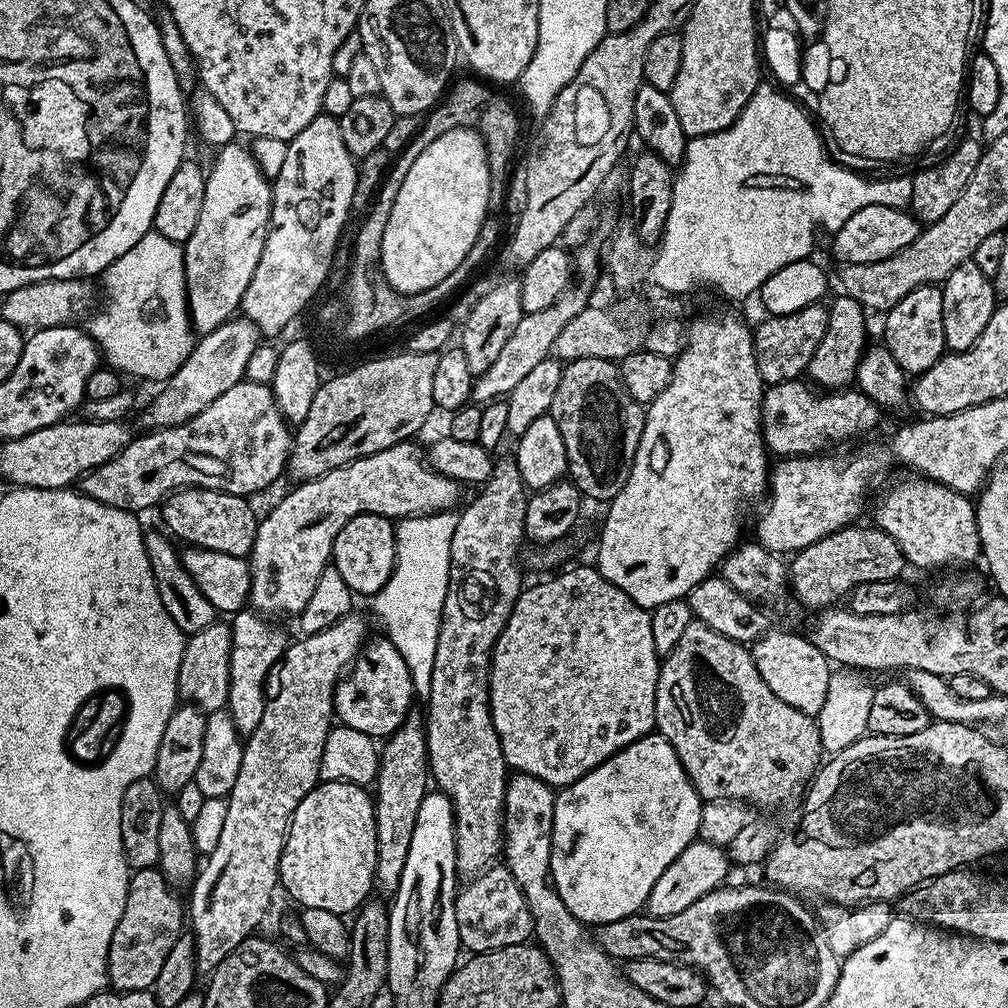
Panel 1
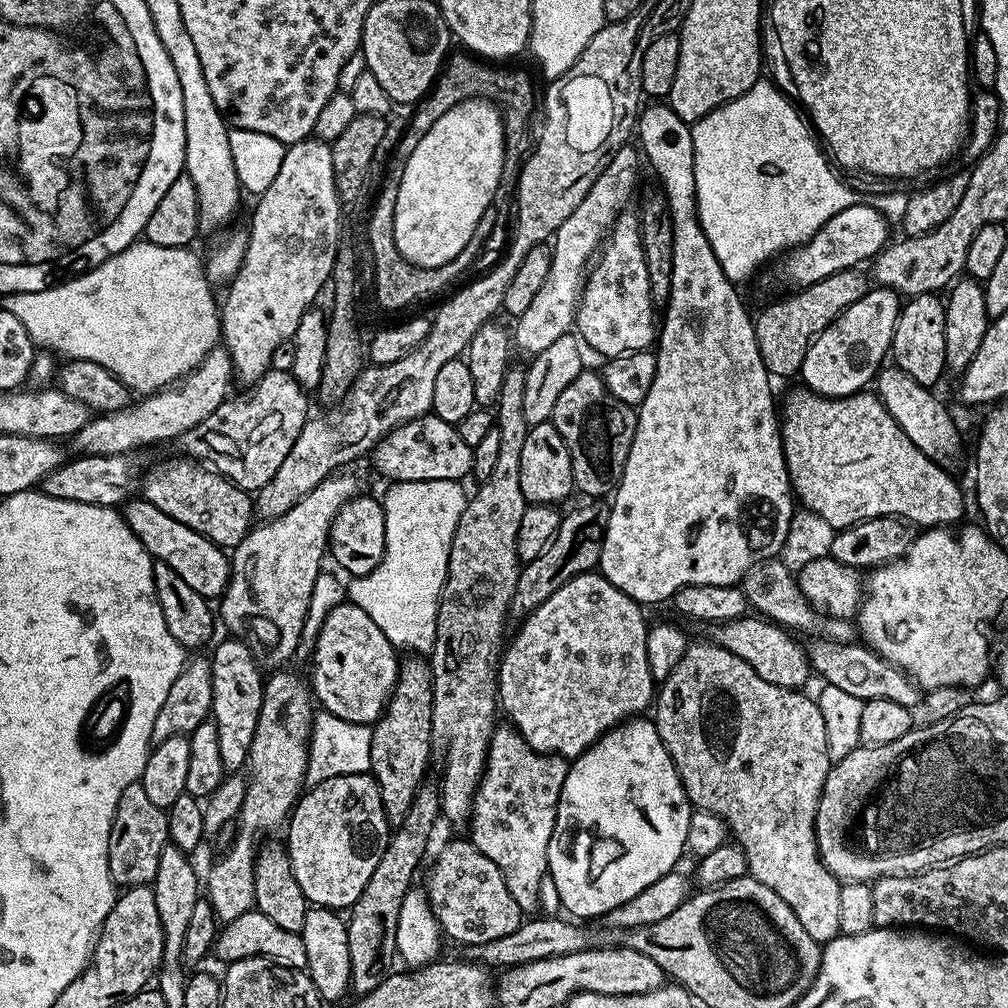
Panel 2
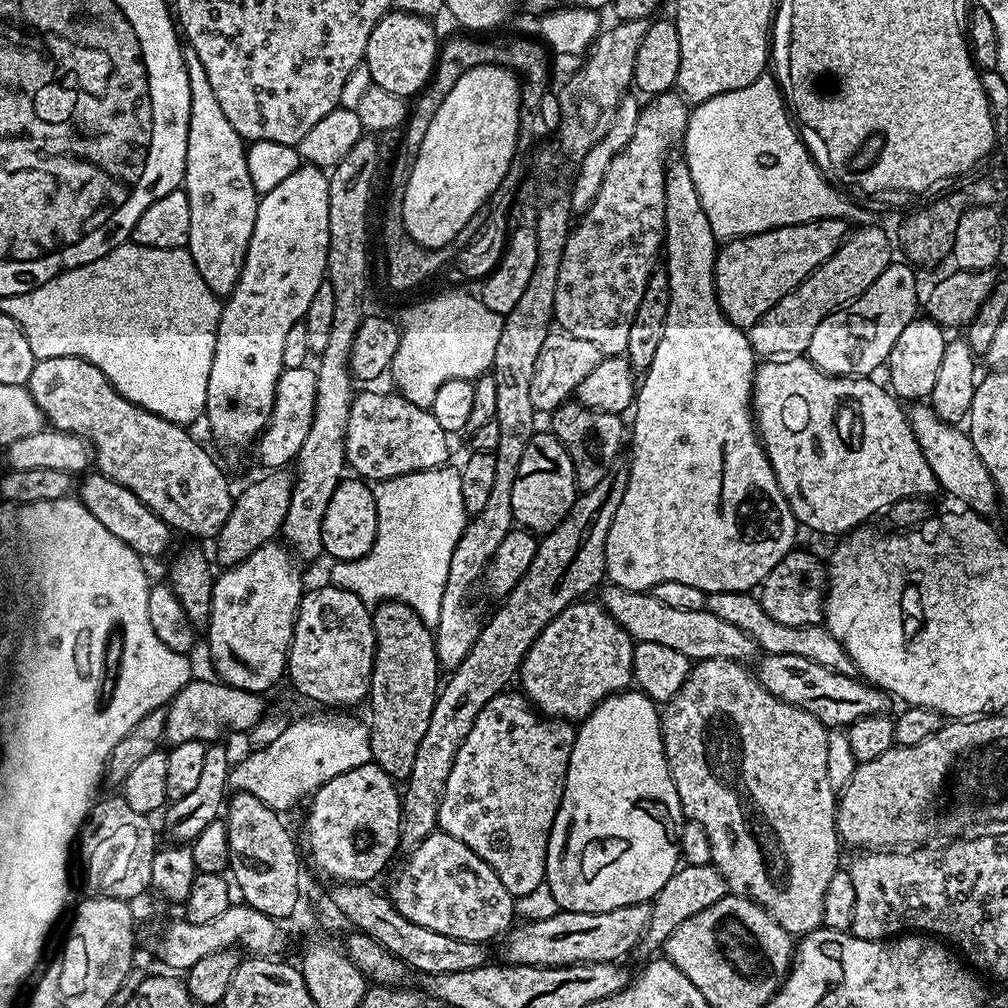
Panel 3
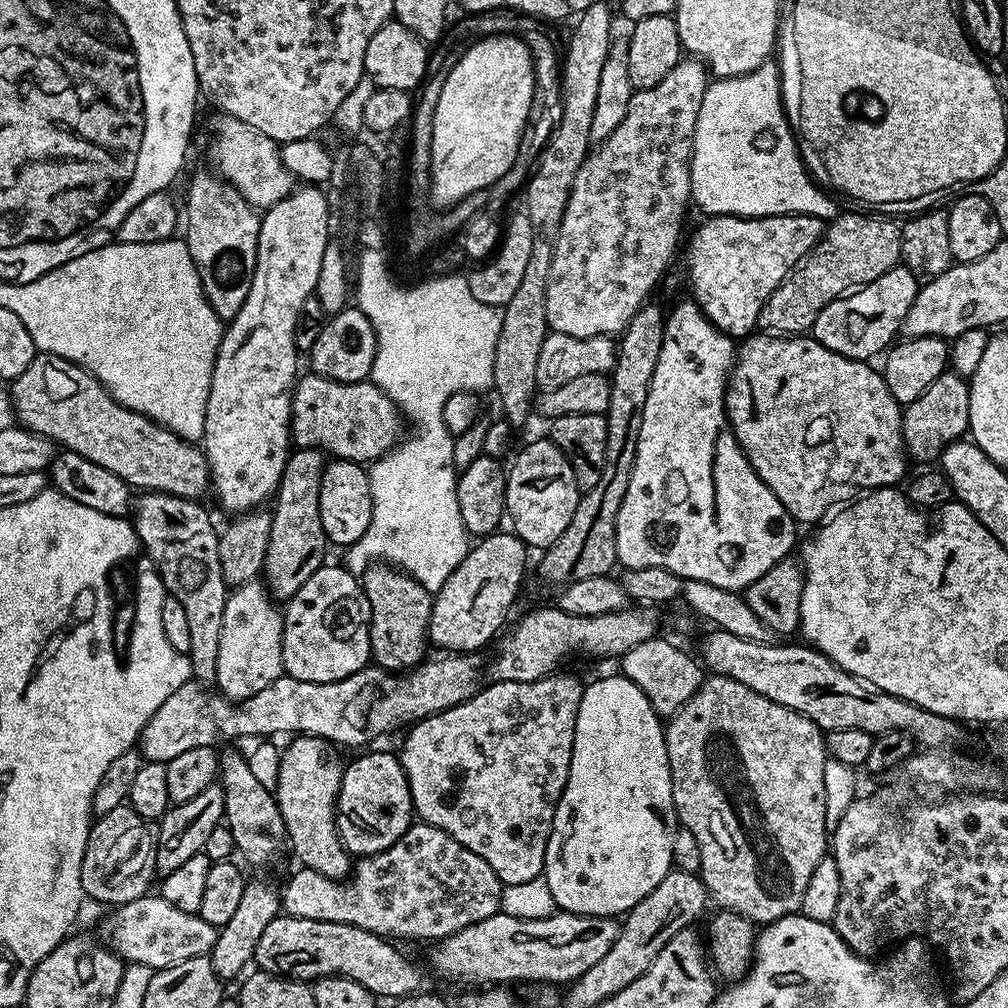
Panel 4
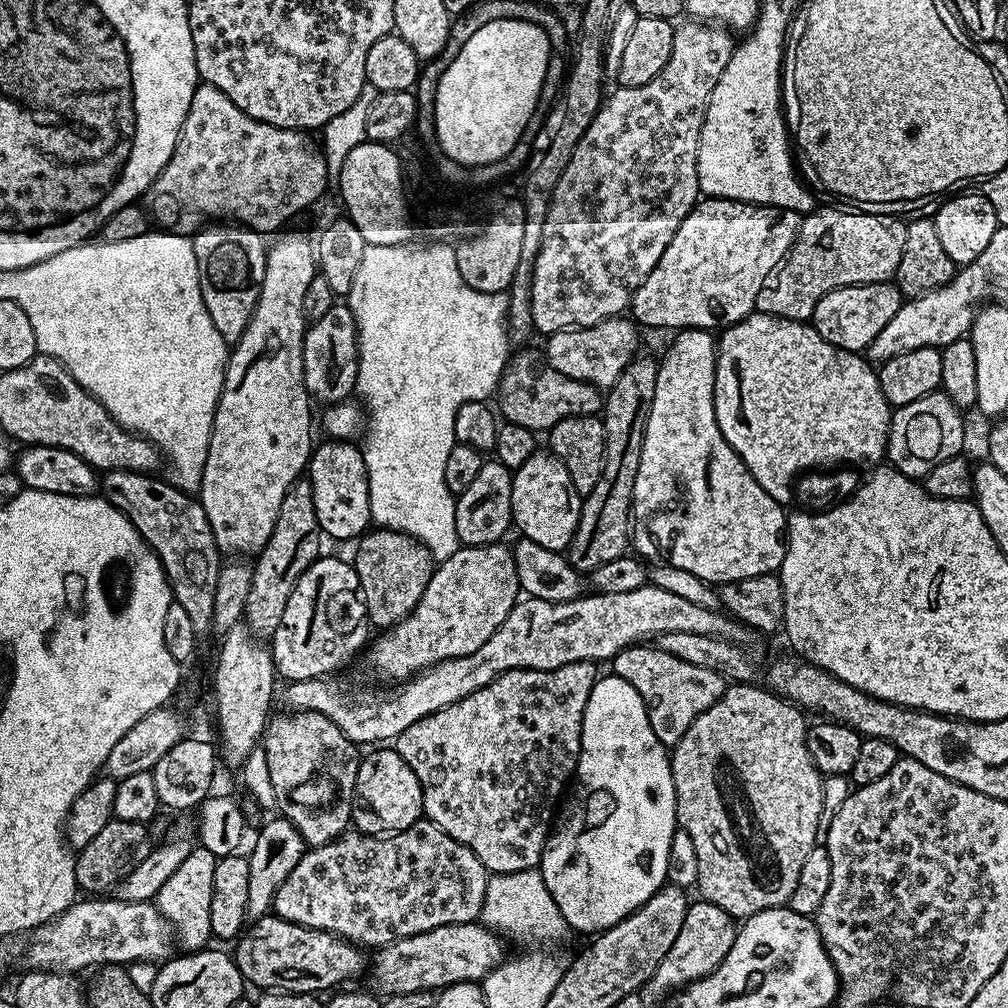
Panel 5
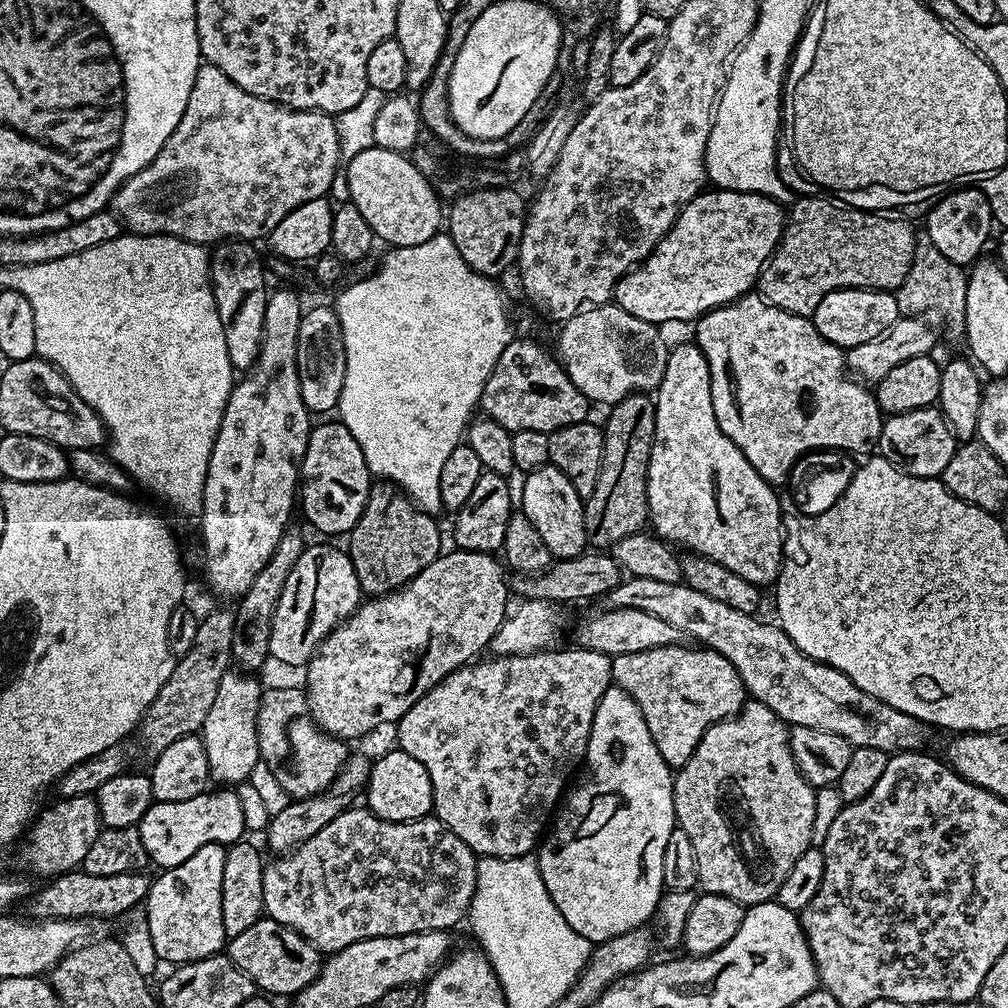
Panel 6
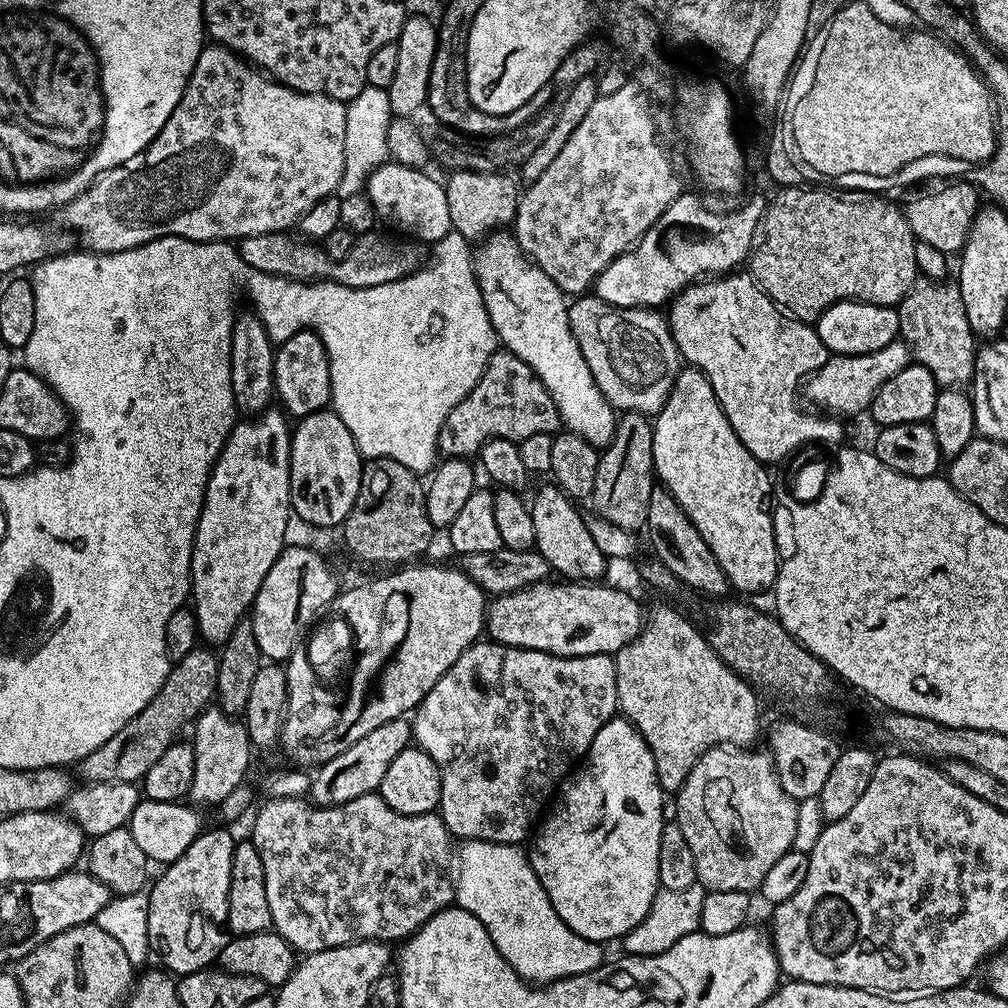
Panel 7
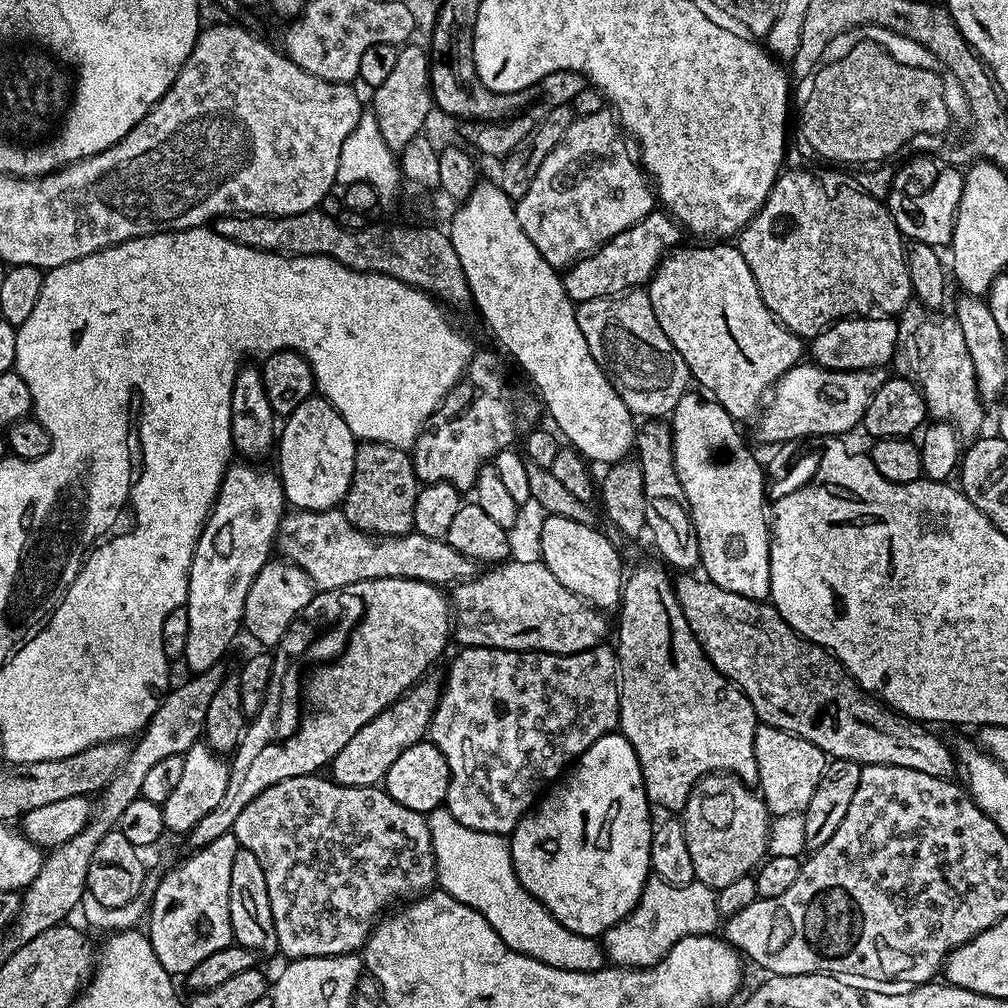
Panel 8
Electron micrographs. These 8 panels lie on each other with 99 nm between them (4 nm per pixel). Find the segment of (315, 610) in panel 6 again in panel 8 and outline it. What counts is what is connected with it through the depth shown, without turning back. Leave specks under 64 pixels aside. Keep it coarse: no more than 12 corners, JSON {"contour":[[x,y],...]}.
{"contour":[[269,559],[243,631],[275,649],[313,595],[298,565]]}

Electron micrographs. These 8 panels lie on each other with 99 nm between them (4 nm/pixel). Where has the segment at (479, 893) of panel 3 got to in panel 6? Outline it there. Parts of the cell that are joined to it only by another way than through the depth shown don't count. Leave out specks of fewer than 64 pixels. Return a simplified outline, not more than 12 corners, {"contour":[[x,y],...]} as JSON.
{"contour":[[353,806],[277,864],[267,919],[322,954],[452,930],[476,853]]}

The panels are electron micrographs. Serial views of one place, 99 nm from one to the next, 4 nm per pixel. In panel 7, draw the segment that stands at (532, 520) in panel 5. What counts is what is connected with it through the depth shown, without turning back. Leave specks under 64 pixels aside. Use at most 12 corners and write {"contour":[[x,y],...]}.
{"contour":[[559,487],[530,500],[535,551],[572,582],[601,579],[606,557]]}

